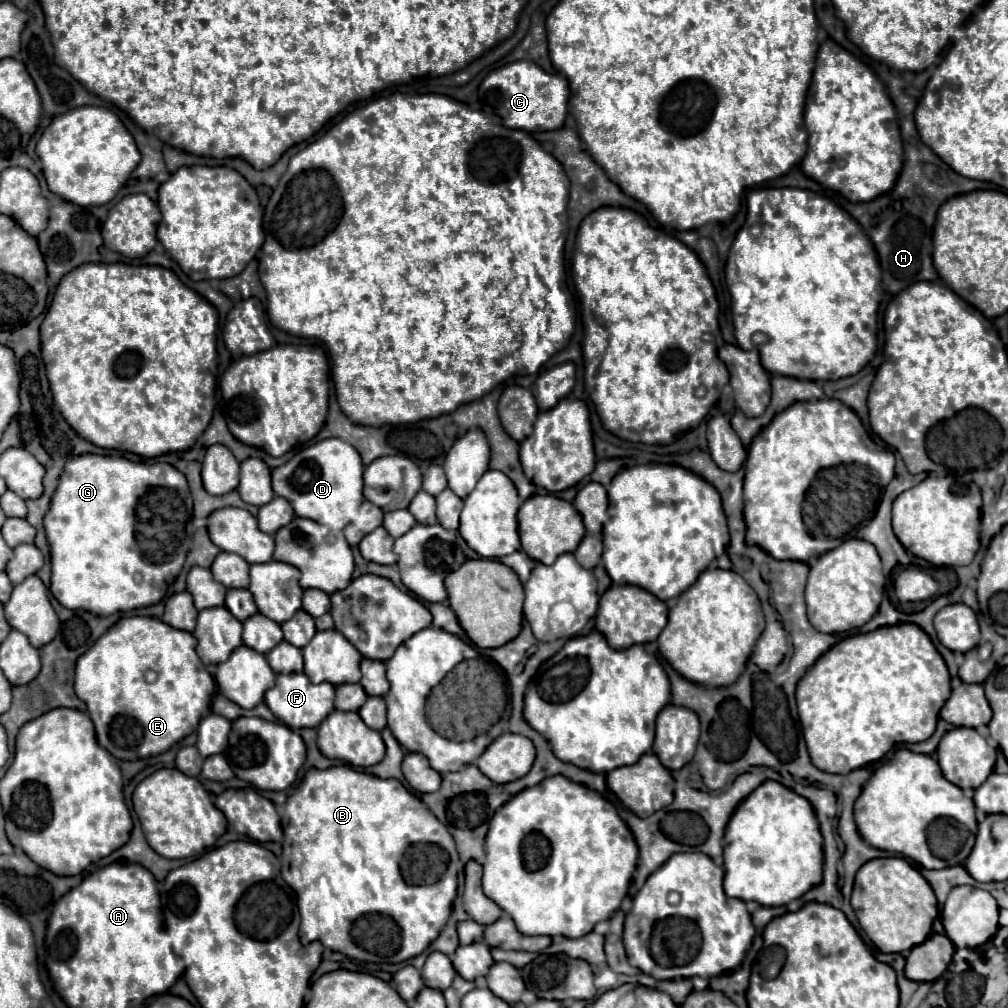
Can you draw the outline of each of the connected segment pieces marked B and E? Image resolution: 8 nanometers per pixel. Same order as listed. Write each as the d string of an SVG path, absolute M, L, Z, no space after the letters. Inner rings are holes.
M335 765L329 769L309 769L305 779L301 781L301 787L289 795L285 801L285 813L281 819L283 825L284 840L282 845L281 874L289 887L293 887L297 895L297 907L301 917L299 938L304 946L311 941L321 941L325 947L333 951L341 951L351 959L357 961L369 961L369 963L401 963L407 961L419 953L423 953L429 943L437 939L441 929L445 927L452 911L453 899L457 895L457 873L459 873L459 855L455 849L455 841L447 827L419 801L413 793L409 793L397 779L381 779L363 771L355 771L349 765Z
M155 617L119 619L95 645L77 659L75 693L87 705L87 713L95 725L97 743L117 759L143 759L159 755L191 735L203 711L215 693L215 681L195 653L195 637L189 631L173 629ZM147 671L155 671L157 679L149 681Z

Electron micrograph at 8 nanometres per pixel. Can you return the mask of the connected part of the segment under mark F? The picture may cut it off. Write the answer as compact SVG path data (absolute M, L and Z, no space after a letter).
M289 673L289 675L277 675L275 687L271 687L265 693L265 703L271 709L271 713L283 721L291 729L303 729L303 727L317 727L327 713L335 711L335 687L331 683L311 683L305 673Z

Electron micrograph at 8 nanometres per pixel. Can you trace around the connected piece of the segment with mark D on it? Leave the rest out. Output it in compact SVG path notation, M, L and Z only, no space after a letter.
M323 439L273 469L273 489L293 505L297 517L319 521L331 529L345 529L363 503L363 469L359 451L353 445L339 439Z

